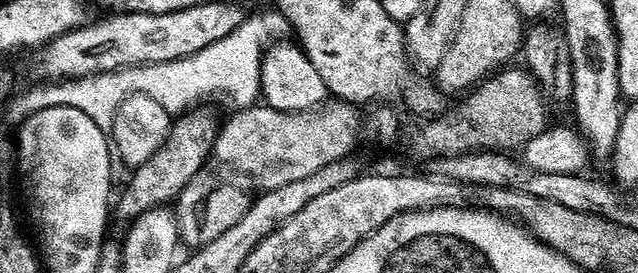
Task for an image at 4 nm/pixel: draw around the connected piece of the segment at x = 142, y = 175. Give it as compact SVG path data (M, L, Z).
M191 111L185 115L179 116L173 122L168 139L164 143L164 147L160 147L160 151L156 151L156 155L152 155L152 159L148 159L148 163L144 163L139 169L133 170L130 186L122 193L122 202L117 202L116 213L122 217L130 217L129 219L137 219L150 213L153 209L161 209L169 206L171 203L177 202L182 192L191 188L195 184L194 180L198 177L198 172L206 165L206 160L212 157L215 152L215 145L220 132L220 121L214 117L205 117L200 111Z

